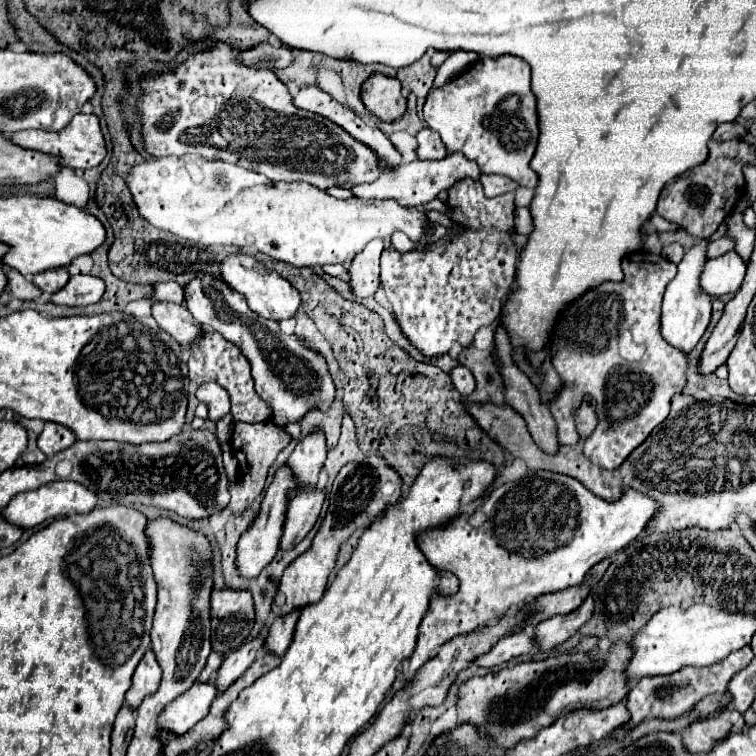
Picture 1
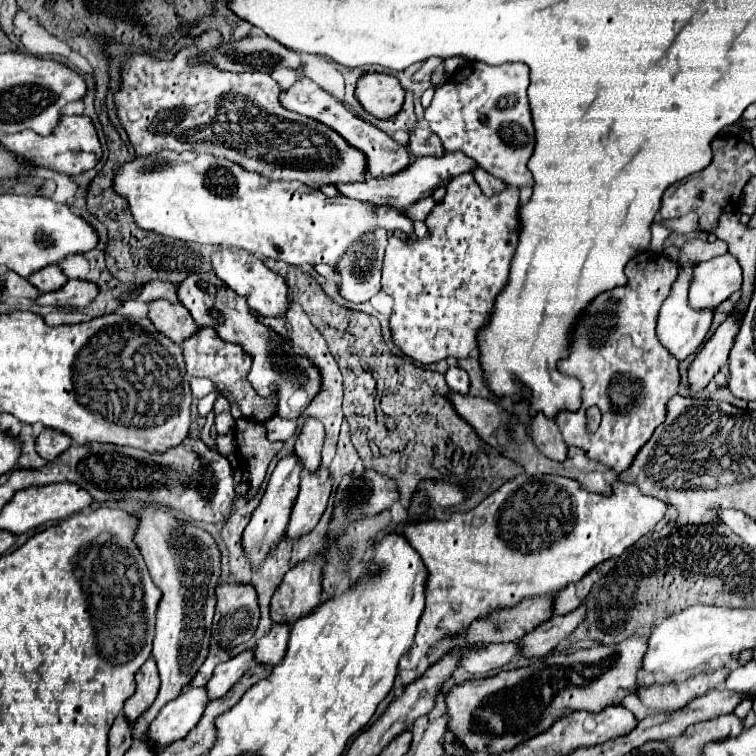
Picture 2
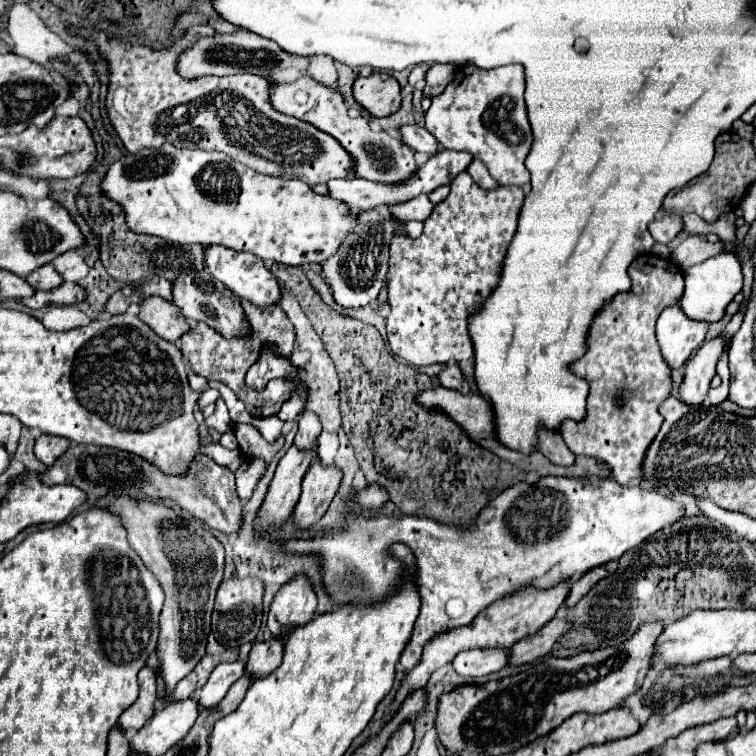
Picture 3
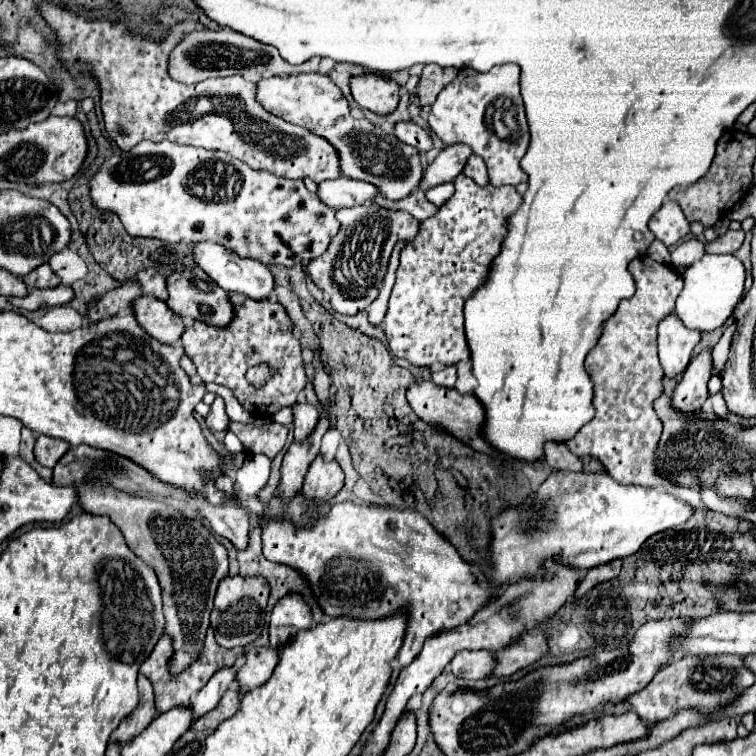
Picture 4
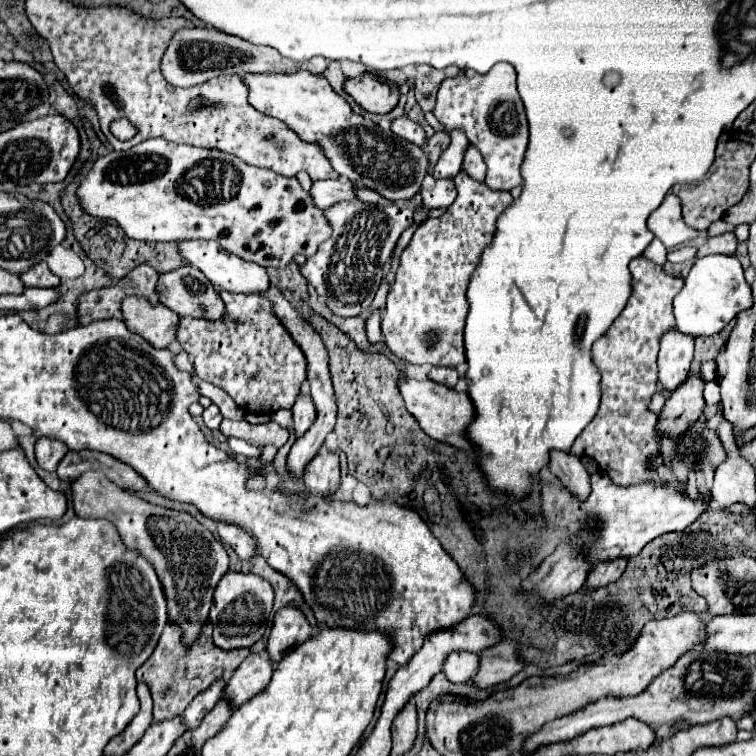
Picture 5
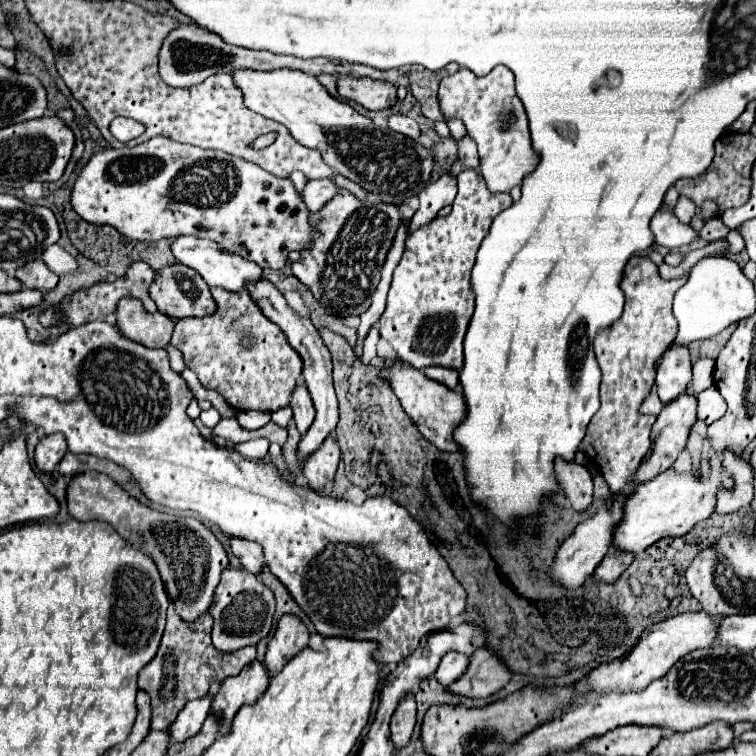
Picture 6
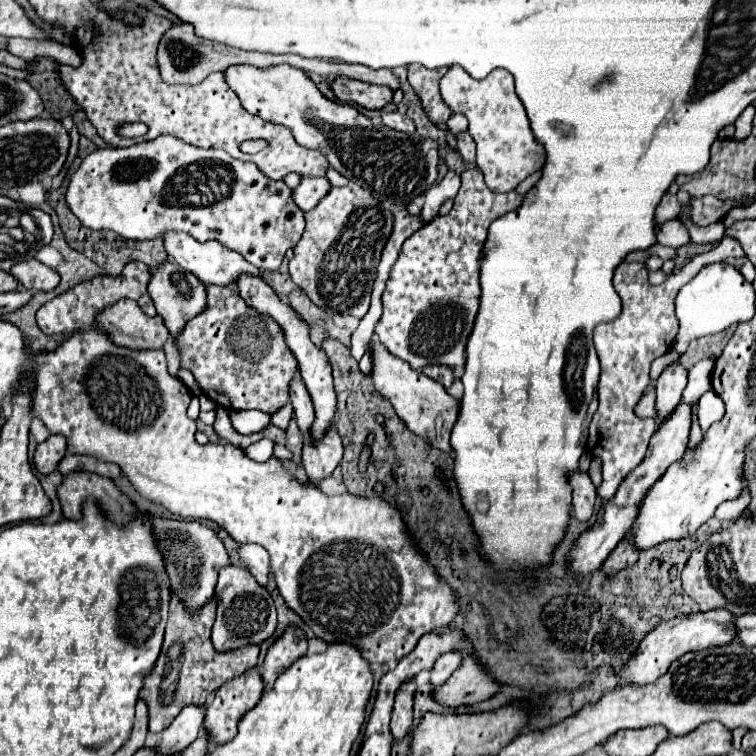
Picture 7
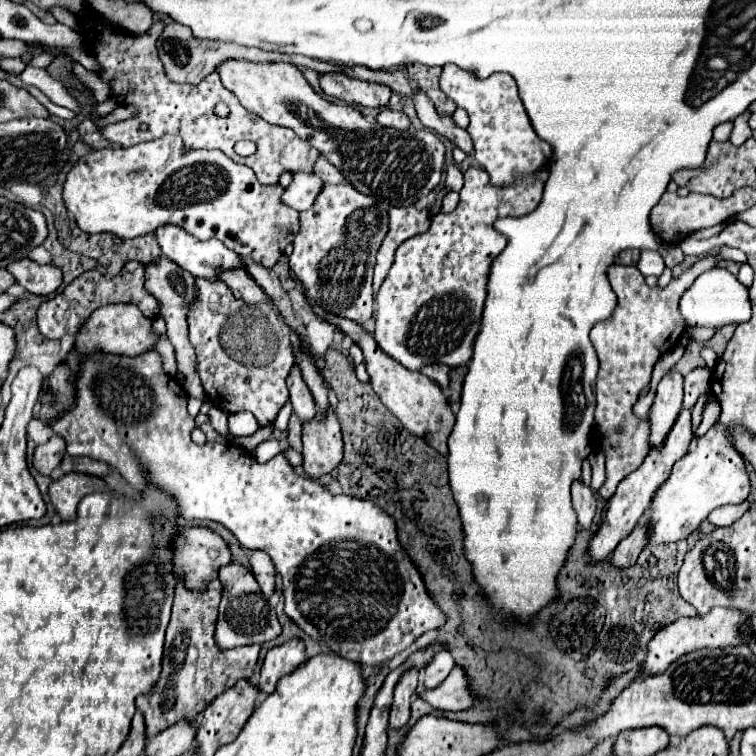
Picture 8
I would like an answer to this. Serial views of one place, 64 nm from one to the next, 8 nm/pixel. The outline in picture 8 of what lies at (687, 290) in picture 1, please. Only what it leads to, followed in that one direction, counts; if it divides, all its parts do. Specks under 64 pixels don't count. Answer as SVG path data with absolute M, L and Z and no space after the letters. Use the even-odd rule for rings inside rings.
M670 372L660 380L656 388L656 398L648 416L648 422L650 422L648 442L650 442L650 448L654 450L662 448L668 432L672 430L682 410L682 384L684 384L682 374Z

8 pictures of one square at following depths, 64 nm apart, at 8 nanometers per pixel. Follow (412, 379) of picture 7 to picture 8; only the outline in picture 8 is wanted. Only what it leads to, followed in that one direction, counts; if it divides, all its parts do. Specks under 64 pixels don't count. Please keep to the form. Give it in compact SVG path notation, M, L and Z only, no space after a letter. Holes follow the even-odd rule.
M314 306L314 312L318 316L322 316L324 320L336 324L340 328L340 332L344 336L350 336L354 344L358 344L364 352L364 364L366 364L366 372L370 376L370 384L374 388L374 392L378 394L378 398L382 400L382 404L398 416L398 420L404 424L404 428L408 432L412 432L414 436L422 438L426 444L430 444L436 452L440 454L448 454L448 446L446 440L450 436L450 430L454 426L454 412L444 396L444 392L440 390L440 386L436 382L432 382L430 378L422 376L420 372L410 372L406 370L400 362L392 360L388 354L384 354L380 350L380 346L376 344L376 340L372 338L372 334L368 334L368 330L352 320L344 320L340 316L332 316L328 312L324 312L322 308Z

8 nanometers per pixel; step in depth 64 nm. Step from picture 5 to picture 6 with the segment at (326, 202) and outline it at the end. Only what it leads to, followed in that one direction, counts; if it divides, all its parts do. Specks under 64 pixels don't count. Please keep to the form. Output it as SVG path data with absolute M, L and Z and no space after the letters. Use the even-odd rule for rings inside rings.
M308 180L304 190L300 192L300 198L304 200L306 208L310 212L316 212L316 208L322 208L326 200L330 200L338 192L338 186L332 180Z

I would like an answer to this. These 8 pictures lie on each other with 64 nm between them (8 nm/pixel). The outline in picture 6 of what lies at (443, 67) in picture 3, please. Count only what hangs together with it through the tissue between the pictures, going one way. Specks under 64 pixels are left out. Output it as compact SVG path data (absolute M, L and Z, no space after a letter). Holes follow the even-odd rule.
M450 64L442 70L428 70L424 66L412 66L410 68L410 90L414 94L414 98L422 104L422 112L426 118L430 118L432 122L444 120L440 104L438 104L438 84L444 76L448 76L450 72L456 72L458 66Z

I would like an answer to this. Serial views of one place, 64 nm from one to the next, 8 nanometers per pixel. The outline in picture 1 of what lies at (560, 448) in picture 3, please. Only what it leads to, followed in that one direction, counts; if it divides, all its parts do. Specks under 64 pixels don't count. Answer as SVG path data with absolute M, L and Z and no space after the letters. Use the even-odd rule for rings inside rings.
M502 326L494 328L494 340L496 340L494 348L496 348L498 360L500 360L500 374L502 374L502 382L504 382L504 390L506 390L506 402L526 420L528 432L534 438L534 442L540 446L540 450L544 450L546 454L556 454L558 448L560 448L560 442L558 442L558 436L556 436L556 422L554 422L554 418L550 414L550 408L540 402L538 388L512 362L512 346L510 346L508 334L504 332Z

